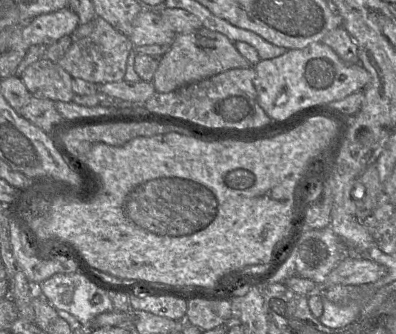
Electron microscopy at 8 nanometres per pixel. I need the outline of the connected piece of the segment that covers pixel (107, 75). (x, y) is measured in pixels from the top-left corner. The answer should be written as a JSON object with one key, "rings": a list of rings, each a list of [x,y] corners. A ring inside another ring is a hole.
{"rings":[[[96,16],[92,21],[92,32],[73,41],[65,55],[57,64],[72,78],[80,78],[94,84],[104,84],[124,80],[127,59],[134,46],[130,39],[113,28],[107,21]]]}

